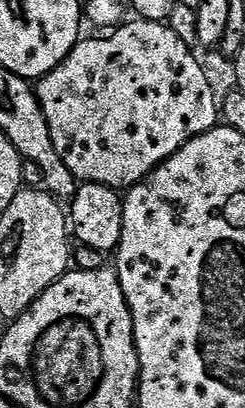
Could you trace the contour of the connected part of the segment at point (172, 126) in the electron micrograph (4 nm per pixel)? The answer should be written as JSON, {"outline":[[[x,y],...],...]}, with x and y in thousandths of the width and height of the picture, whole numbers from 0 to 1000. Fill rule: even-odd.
{"outline":[[[539,47],[527,61],[494,59],[445,81],[457,81],[445,91],[408,91],[396,100],[314,100],[261,152],[159,191],[143,223],[204,311],[204,341],[220,341],[253,400],[286,409],[314,446],[380,444],[518,468],[780,336],[882,314],[890,238],[882,248],[882,228],[812,145],[784,132],[788,113],[743,105],[682,56]]]}

